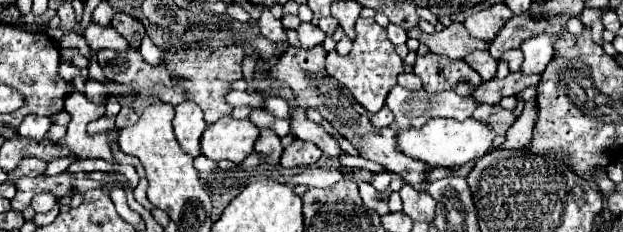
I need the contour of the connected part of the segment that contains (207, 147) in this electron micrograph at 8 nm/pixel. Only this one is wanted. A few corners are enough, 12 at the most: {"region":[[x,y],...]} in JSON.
{"region":[[222,117],[204,131],[202,153],[242,163],[260,129]]}

